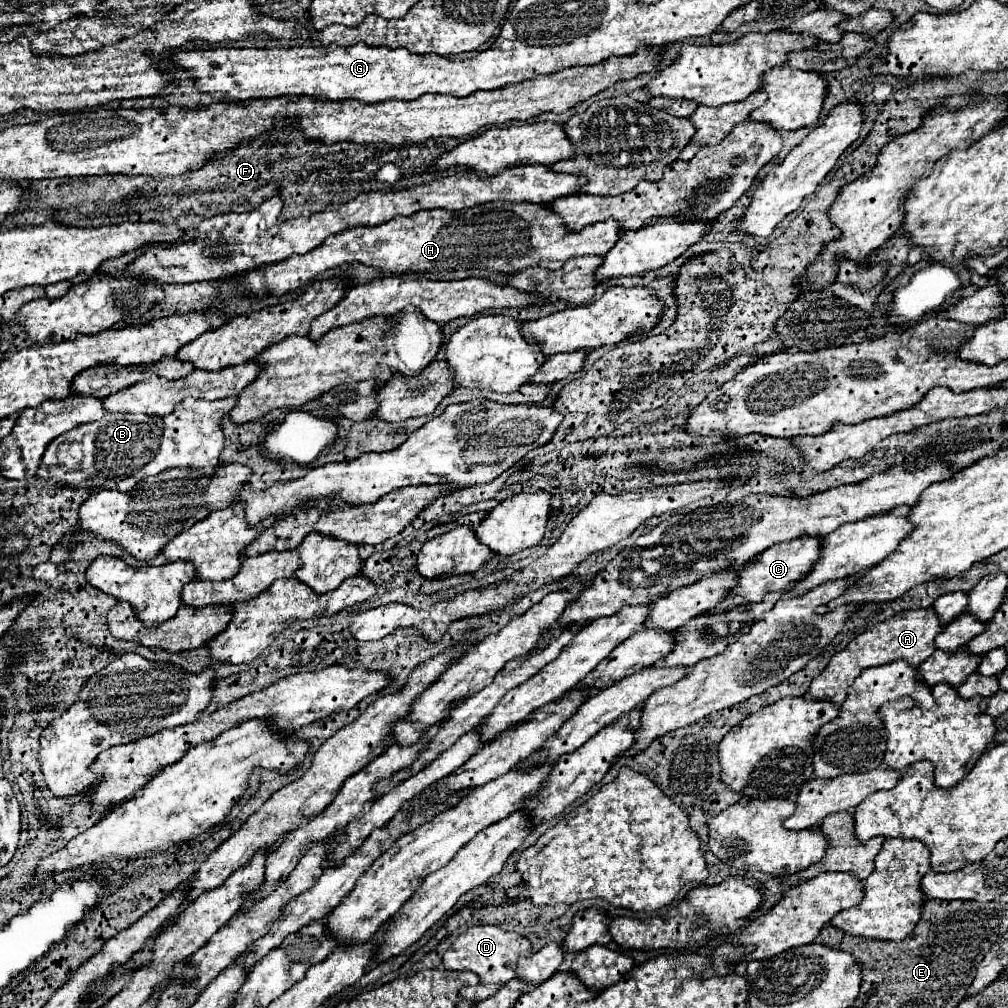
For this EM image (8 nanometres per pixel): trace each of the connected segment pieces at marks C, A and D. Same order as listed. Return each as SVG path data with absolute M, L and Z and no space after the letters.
M802 536L794 538L788 542L780 542L762 554L758 554L742 572L740 572L740 582L730 594L738 594L748 598L750 602L760 602L768 592L774 590L790 590L800 578L804 578L820 560L822 554L822 540L818 536Z
M932 608L900 612L890 620L886 620L884 624L876 624L874 628L858 634L842 652L836 652L830 664L822 670L822 674L810 682L808 694L816 700L830 700L836 706L840 706L846 698L848 686L864 668L890 664L896 660L906 660L912 668L918 668L936 650L934 638L940 630L944 630L944 624L936 618L936 612Z
M472 926L464 934L460 934L454 944L444 952L442 964L446 970L472 970L478 974L480 984L474 988L462 988L460 998L468 1002L480 1002L490 998L498 992L502 984L512 980L516 976L516 960L530 954L530 942L516 934L516 932L504 932L498 926Z

